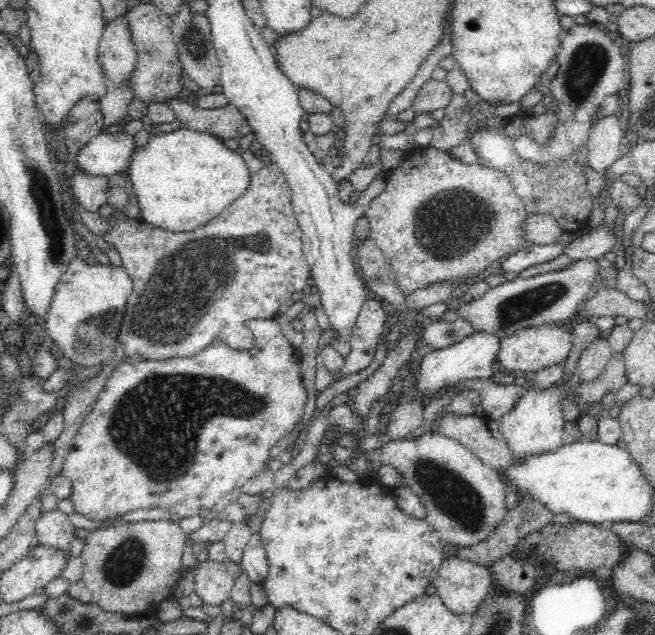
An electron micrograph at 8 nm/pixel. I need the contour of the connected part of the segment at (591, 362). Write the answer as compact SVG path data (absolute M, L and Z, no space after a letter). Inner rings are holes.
M596 339L580 354L575 372L578 372L581 381L594 380L604 372L612 356L609 342Z

